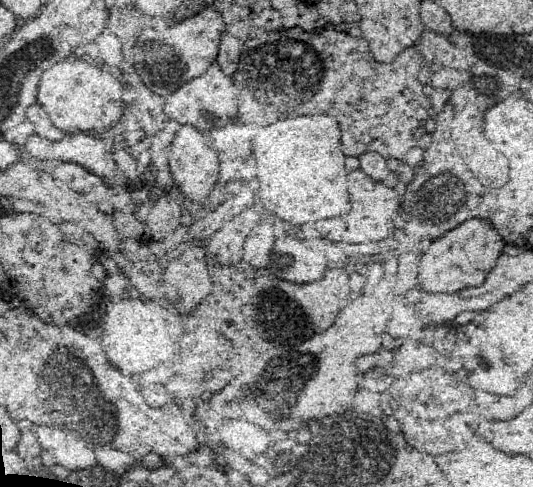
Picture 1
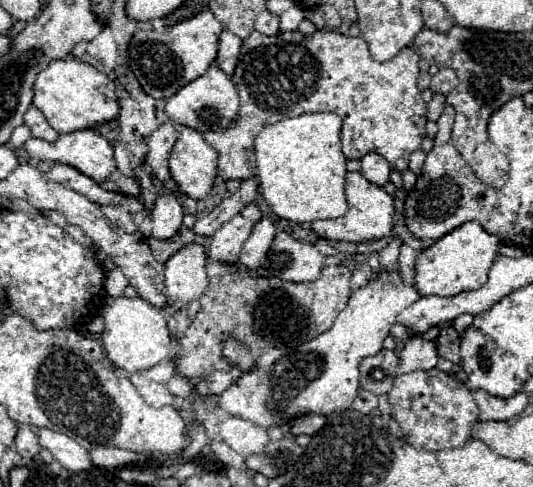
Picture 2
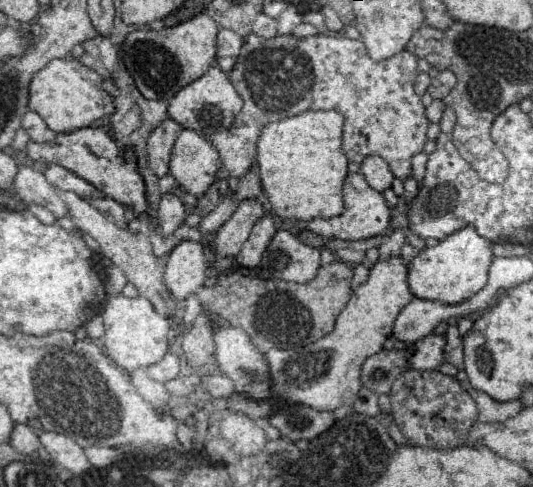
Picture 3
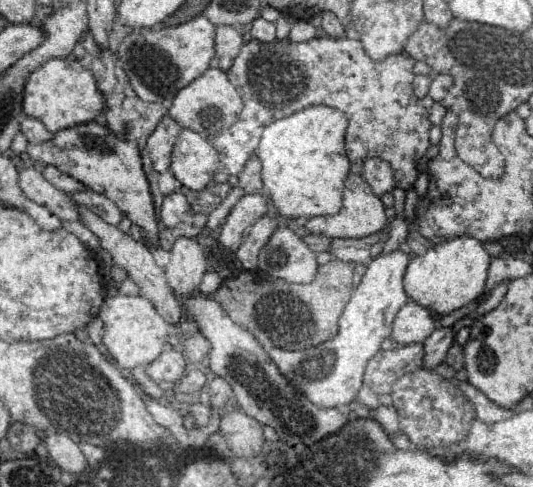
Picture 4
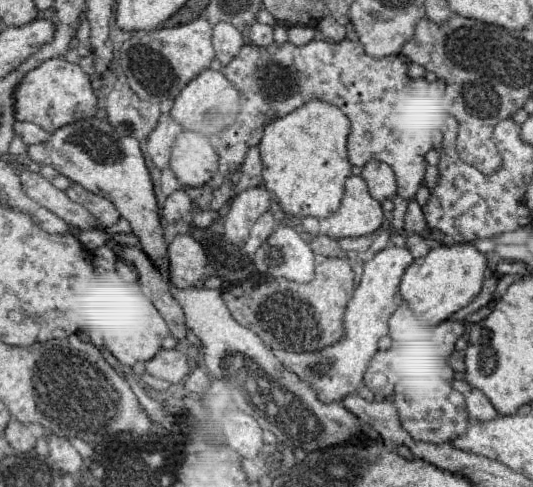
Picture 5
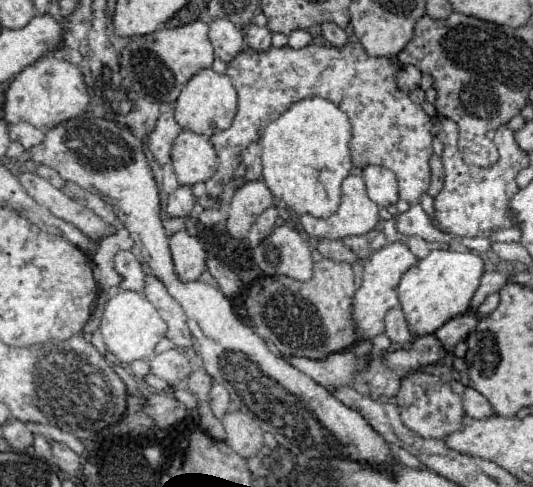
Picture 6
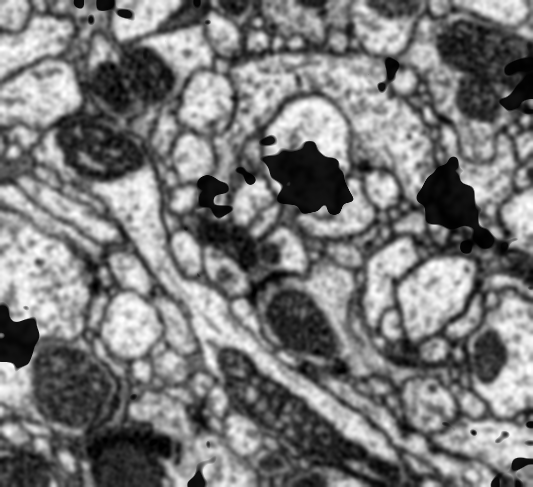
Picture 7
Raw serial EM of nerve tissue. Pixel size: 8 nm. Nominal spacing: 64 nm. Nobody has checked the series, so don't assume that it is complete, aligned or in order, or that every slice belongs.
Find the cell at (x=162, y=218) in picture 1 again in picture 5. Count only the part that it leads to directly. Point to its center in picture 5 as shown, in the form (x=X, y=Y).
(x=178, y=204)

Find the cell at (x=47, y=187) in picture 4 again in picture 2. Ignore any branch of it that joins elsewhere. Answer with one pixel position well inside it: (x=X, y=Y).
(x=28, y=183)

